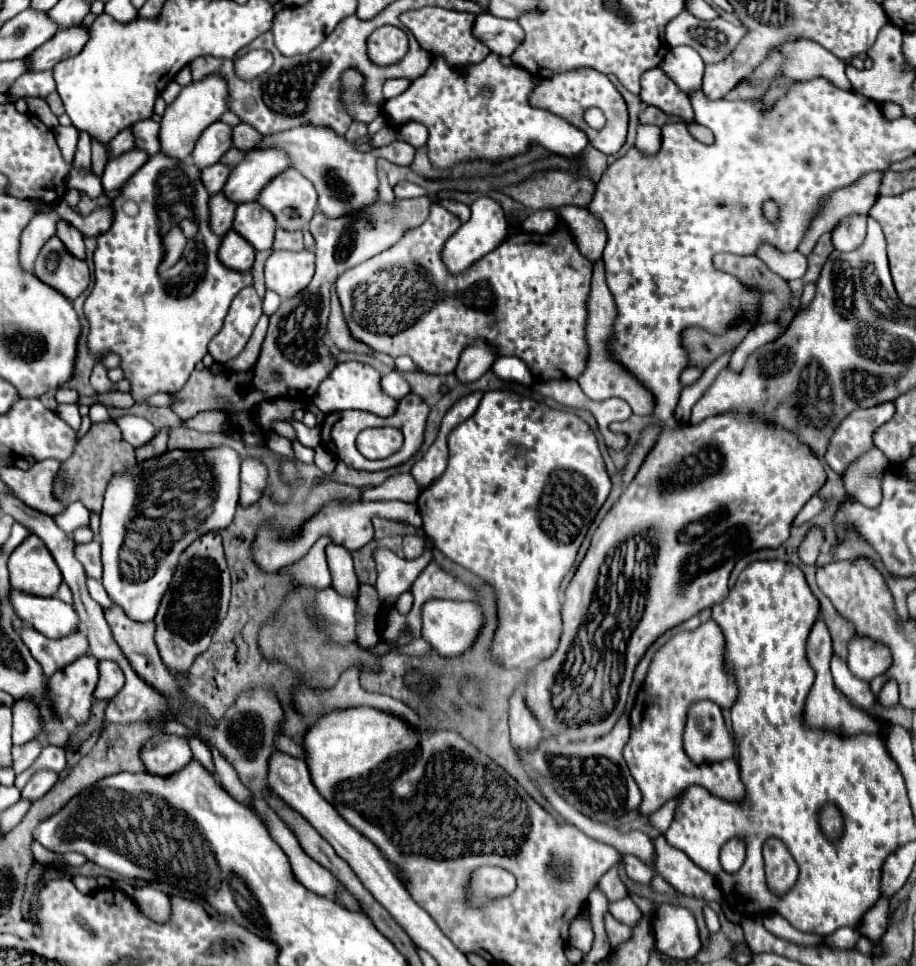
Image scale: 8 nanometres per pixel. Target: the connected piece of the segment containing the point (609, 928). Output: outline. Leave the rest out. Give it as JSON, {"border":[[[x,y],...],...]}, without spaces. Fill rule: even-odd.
{"border":[[[610,913],[604,915],[604,925],[606,925],[606,933],[608,933],[608,939],[610,939],[612,947],[624,943],[624,941],[630,937],[630,931],[632,931],[632,929],[630,929],[628,925],[616,921]]]}

